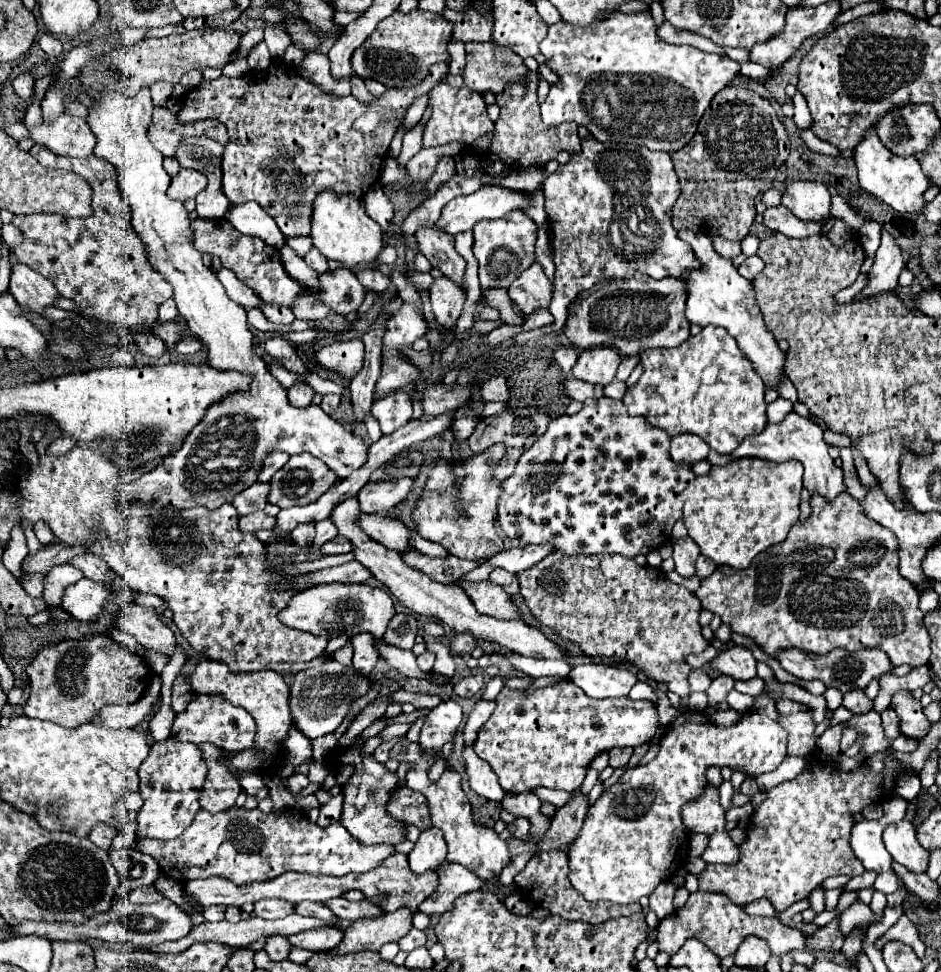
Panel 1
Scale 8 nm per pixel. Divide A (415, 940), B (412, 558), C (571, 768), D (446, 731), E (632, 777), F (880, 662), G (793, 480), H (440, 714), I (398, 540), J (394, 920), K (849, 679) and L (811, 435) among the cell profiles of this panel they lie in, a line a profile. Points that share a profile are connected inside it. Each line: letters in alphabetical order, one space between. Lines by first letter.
A
B
C
D H
E
F K
G
I
J
L

